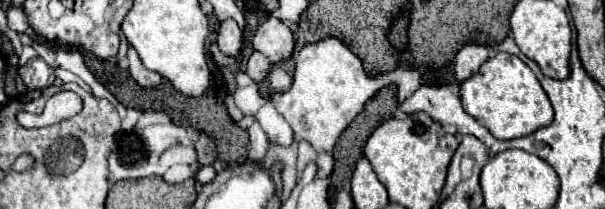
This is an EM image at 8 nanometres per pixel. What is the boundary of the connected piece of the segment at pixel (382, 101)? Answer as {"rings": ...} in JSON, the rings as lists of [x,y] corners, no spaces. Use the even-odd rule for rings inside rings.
{"rings":[[[389,85],[389,87],[383,87],[375,97],[371,97],[363,111],[353,119],[353,123],[343,131],[343,135],[339,137],[337,145],[335,145],[335,169],[333,169],[333,175],[331,175],[331,187],[337,191],[337,189],[349,189],[349,181],[351,181],[351,175],[353,175],[353,169],[355,169],[355,163],[363,157],[363,147],[369,139],[369,135],[373,133],[373,129],[377,129],[385,119],[393,117],[395,111],[399,109],[399,101],[397,101],[397,85]]]}

